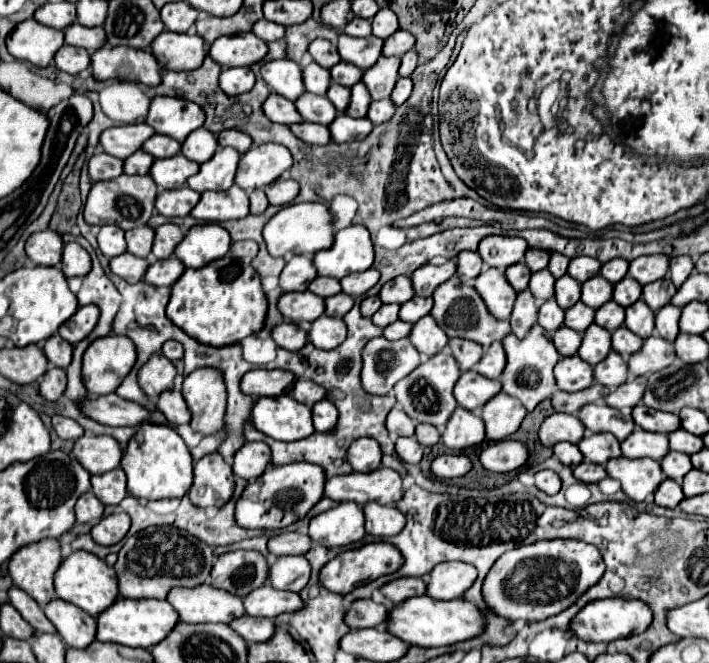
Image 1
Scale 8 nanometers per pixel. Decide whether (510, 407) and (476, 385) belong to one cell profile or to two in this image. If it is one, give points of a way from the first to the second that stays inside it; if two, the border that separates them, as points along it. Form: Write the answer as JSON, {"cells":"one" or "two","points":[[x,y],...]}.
{"cells":"two","points":[[478,411],[483,408],[485,403],[489,402],[489,399],[495,397],[502,390]]}

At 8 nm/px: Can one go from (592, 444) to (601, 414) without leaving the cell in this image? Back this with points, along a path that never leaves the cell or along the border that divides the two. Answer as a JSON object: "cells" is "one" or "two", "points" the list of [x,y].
{"cells":"two","points":[[586,432],[590,432],[590,434],[610,432],[610,434],[613,434],[614,438],[617,438],[620,442]]}

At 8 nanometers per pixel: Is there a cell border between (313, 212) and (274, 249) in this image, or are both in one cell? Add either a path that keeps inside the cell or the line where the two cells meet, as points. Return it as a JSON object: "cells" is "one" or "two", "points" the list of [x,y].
{"cells":"one","points":[[291,231]]}

